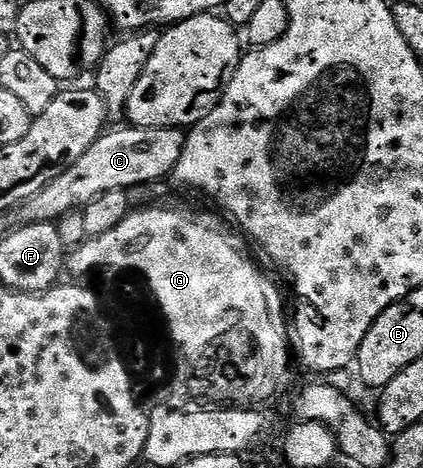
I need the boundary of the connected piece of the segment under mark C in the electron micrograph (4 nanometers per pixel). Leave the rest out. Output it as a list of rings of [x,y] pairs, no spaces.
[[[123,125],[119,131],[107,130],[56,181],[44,185],[36,197],[28,197],[16,208],[17,222],[52,223],[62,219],[70,211],[81,211],[96,197],[113,191],[129,192],[130,187],[142,187],[145,183],[154,183],[157,179],[169,176],[174,166],[180,161],[180,153],[184,149],[185,134],[177,127],[131,127]]]

